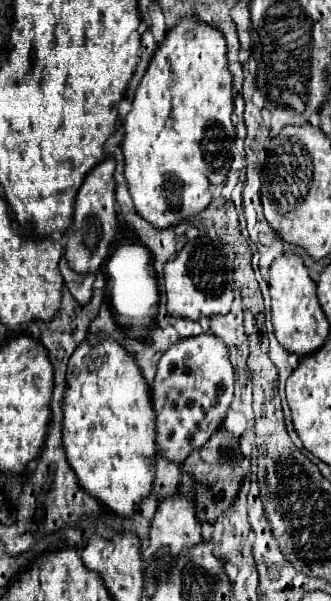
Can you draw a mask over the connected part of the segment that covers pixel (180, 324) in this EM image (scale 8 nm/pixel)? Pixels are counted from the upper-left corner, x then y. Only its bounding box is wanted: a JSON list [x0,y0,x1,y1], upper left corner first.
[171,316,201,338]

